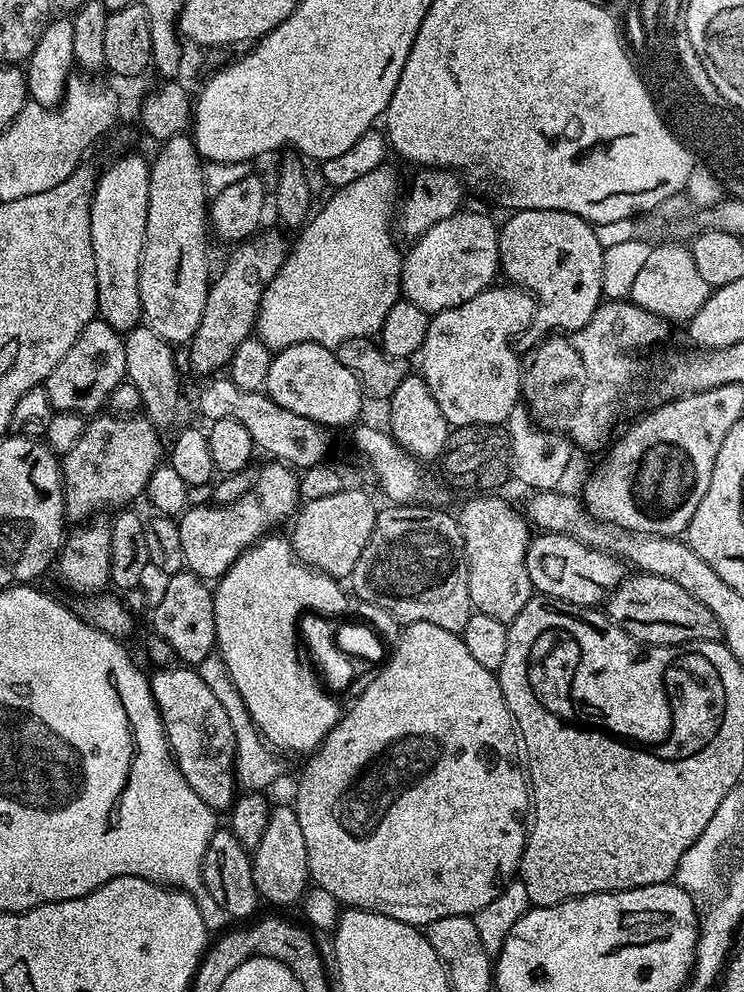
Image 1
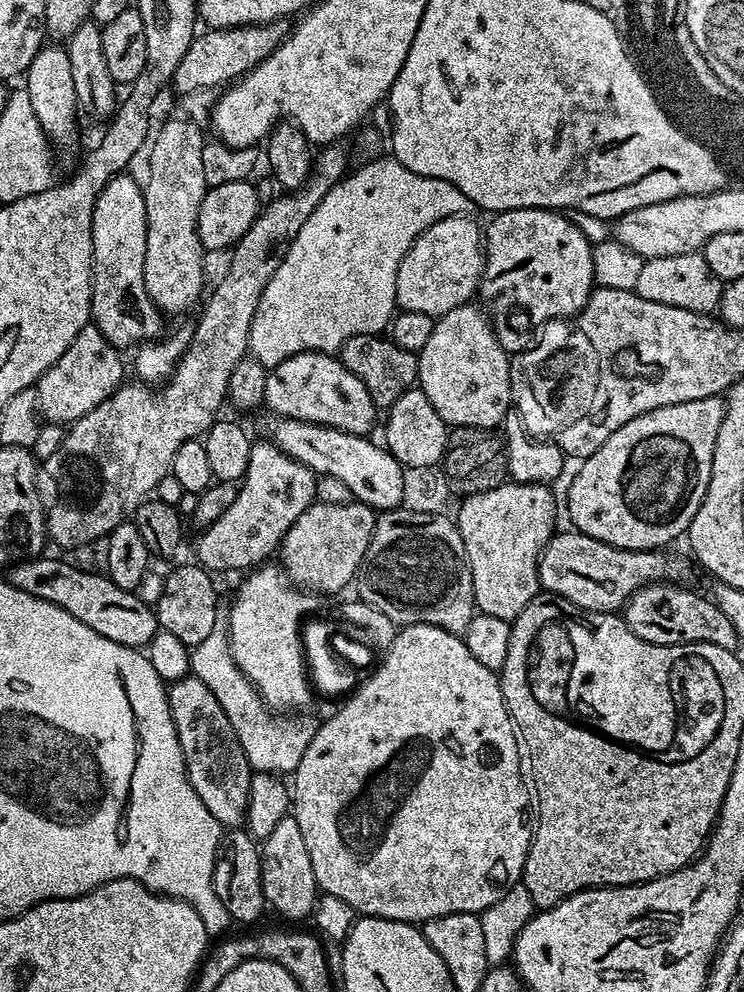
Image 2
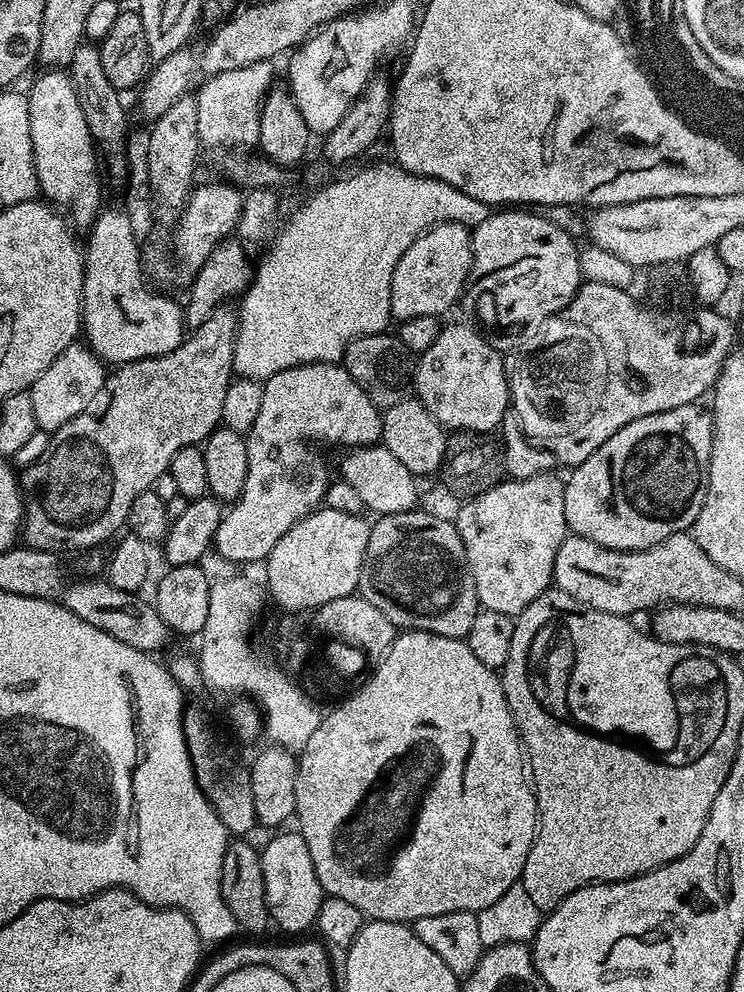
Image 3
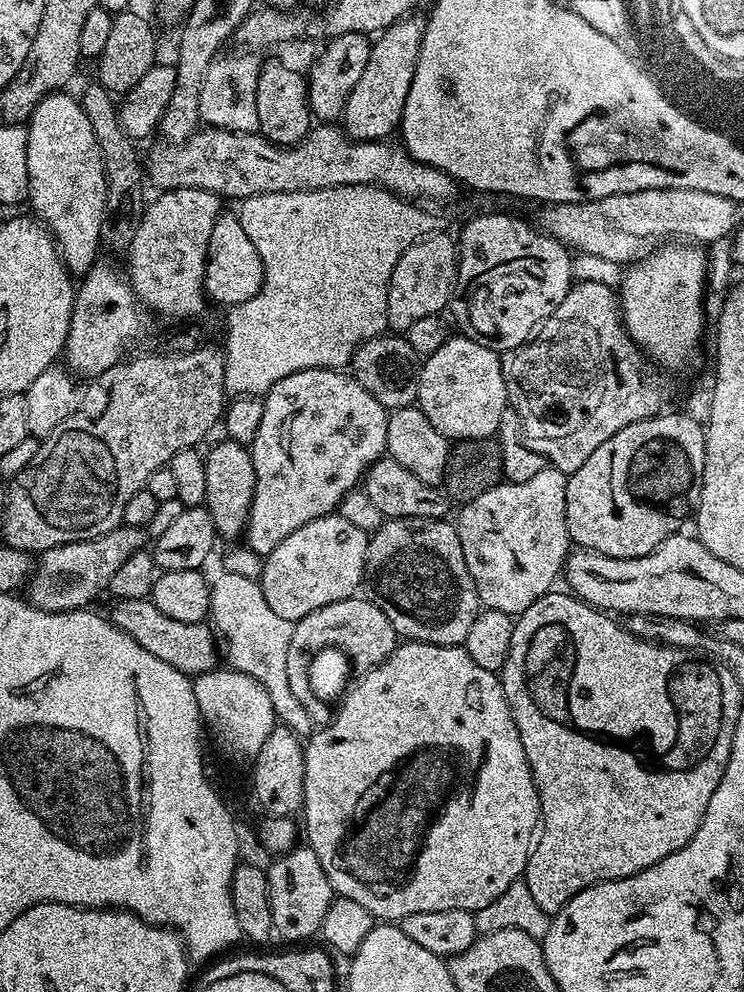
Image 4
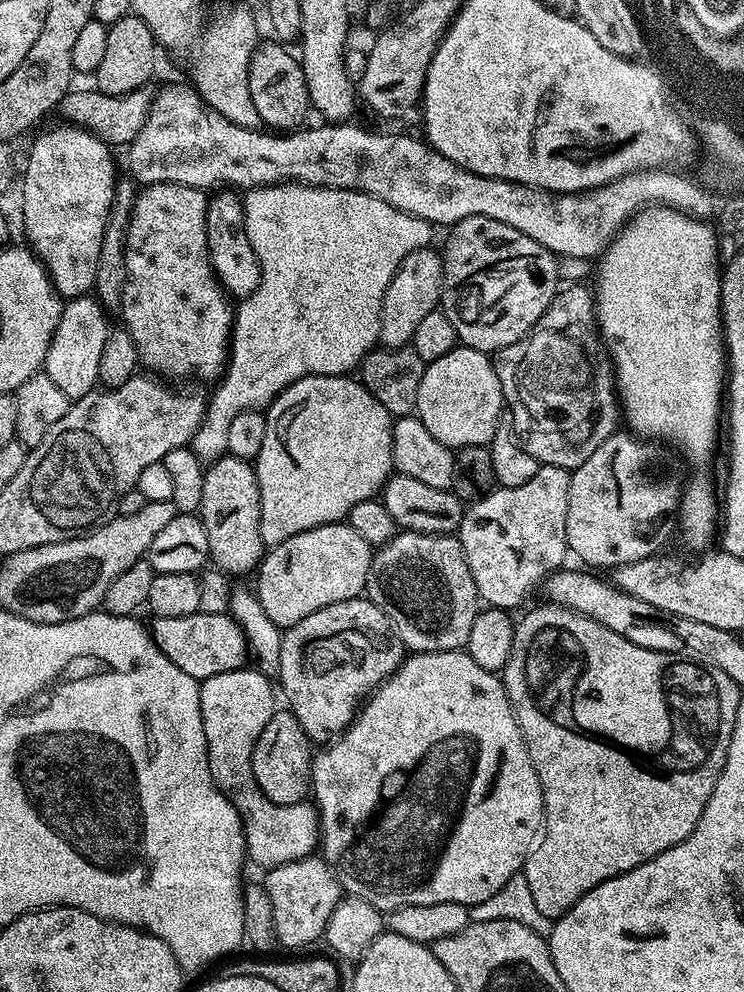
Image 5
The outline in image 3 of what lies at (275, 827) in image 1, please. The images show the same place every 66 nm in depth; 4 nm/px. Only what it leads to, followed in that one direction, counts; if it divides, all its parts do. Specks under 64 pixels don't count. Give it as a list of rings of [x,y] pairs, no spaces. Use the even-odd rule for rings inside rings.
[[[288,830],[277,831],[273,835],[277,836],[260,852],[262,878],[266,882],[266,906],[275,927],[277,924],[284,932],[304,934],[307,928],[315,925],[326,893],[318,882],[318,874],[314,874],[314,858],[310,858],[310,850],[299,831],[284,831]]]

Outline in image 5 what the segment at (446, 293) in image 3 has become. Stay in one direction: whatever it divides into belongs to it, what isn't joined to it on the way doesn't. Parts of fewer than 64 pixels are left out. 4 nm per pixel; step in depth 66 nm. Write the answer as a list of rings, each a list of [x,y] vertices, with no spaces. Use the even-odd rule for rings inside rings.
[[[435,247],[415,248],[398,266],[390,286],[386,286],[386,298],[382,302],[379,343],[384,348],[407,348],[414,338],[414,330],[426,314],[440,308],[440,291],[444,281],[444,262]]]

